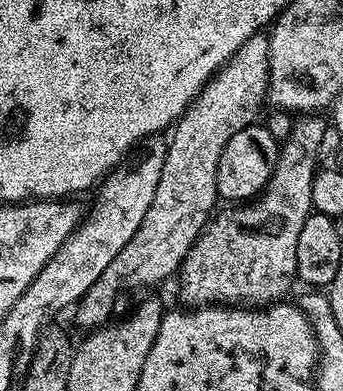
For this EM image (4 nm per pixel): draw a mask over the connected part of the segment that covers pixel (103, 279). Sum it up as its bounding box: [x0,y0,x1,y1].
[76,35,270,331]

